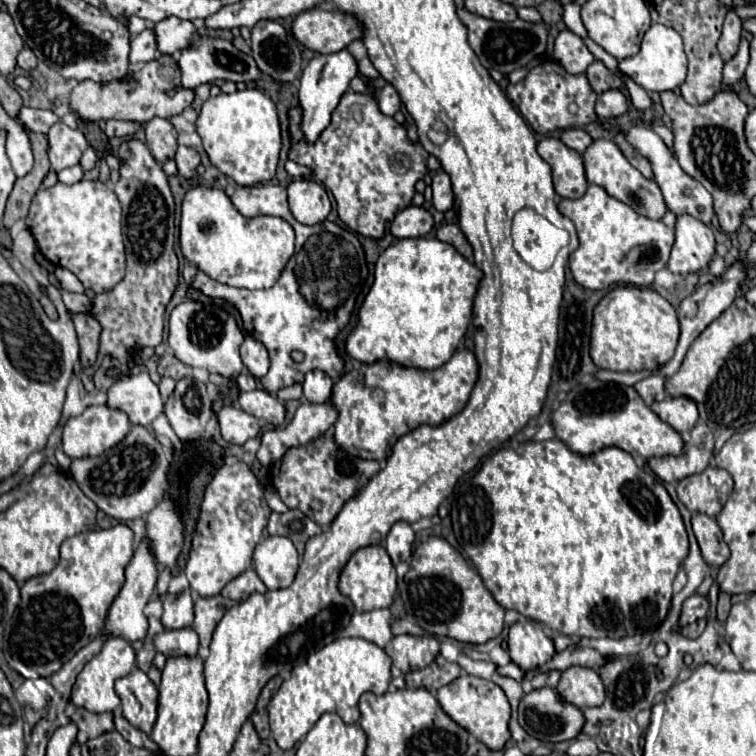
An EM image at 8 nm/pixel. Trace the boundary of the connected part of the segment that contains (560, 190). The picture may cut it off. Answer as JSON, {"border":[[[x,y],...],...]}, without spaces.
{"border":[[[547,136],[537,144],[539,156],[553,168],[553,186],[561,198],[581,198],[587,188],[583,158],[559,138]]]}

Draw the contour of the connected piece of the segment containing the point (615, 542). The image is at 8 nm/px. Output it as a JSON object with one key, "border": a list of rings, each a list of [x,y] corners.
{"border":[[[545,440],[545,442],[523,442],[517,446],[507,446],[491,454],[477,474],[473,478],[463,478],[455,486],[455,498],[451,506],[451,522],[453,532],[457,536],[457,542],[461,544],[466,558],[471,558],[473,566],[477,568],[479,576],[483,578],[483,584],[489,588],[489,592],[495,596],[495,600],[503,608],[513,608],[519,614],[541,622],[549,626],[551,630],[557,630],[567,636],[577,638],[625,638],[633,634],[653,632],[661,626],[661,622],[667,616],[669,604],[671,604],[671,586],[675,580],[675,574],[681,566],[681,562],[687,558],[689,552],[689,540],[685,525],[675,502],[663,488],[663,484],[643,468],[639,468],[633,460],[633,456],[621,448],[603,448],[601,452],[593,456],[579,456],[571,452],[561,440]]]}

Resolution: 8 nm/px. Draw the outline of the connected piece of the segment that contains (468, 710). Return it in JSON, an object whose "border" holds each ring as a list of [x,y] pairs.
{"border":[[[461,674],[451,684],[439,688],[435,698],[441,704],[443,712],[453,722],[457,722],[461,728],[465,728],[471,736],[475,736],[479,742],[483,742],[489,750],[501,750],[505,746],[505,742],[511,738],[509,726],[507,726],[509,716],[511,716],[511,708],[509,708],[505,692],[497,684],[483,680],[479,676]]]}

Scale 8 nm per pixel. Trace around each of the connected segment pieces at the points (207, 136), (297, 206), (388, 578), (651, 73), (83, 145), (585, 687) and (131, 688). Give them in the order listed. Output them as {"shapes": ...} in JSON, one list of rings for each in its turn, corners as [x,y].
{"shapes":[[[[245,88],[233,94],[221,92],[219,96],[205,100],[195,128],[211,164],[239,186],[269,182],[275,176],[281,150],[281,128],[275,104],[265,92]]],[[[293,180],[287,186],[287,196],[291,214],[301,224],[321,224],[331,212],[325,188],[313,180]]],[[[383,546],[359,548],[349,558],[345,568],[341,570],[337,588],[339,588],[339,592],[343,596],[351,598],[351,602],[355,604],[357,612],[369,612],[369,610],[391,606],[393,604],[393,596],[397,594],[397,574],[395,574],[393,562],[389,560],[389,554],[385,552],[385,548]]],[[[651,24],[651,28],[643,36],[641,50],[631,58],[621,60],[619,68],[647,92],[675,90],[683,84],[687,76],[687,56],[683,52],[683,40],[677,32],[673,32],[673,28],[667,28],[663,24]]],[[[57,122],[49,130],[49,160],[55,172],[79,164],[81,154],[89,148],[81,130],[69,128],[63,122]]],[[[571,666],[563,670],[557,692],[563,700],[575,704],[577,708],[601,706],[605,700],[605,686],[599,672],[585,666]]],[[[135,668],[115,682],[115,692],[121,698],[121,710],[129,724],[149,734],[157,718],[159,696],[149,676],[143,670]]]]}

